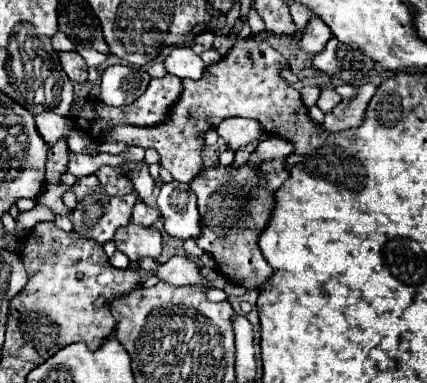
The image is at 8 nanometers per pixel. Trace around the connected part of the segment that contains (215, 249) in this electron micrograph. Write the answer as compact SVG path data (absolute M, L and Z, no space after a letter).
M241 165L241 167L207 167L189 181L191 189L197 195L197 205L201 213L203 233L197 245L215 257L217 269L229 279L245 289L259 289L271 275L273 269L265 261L259 251L257 239L269 221L261 221L261 217L269 217L275 205L275 193L259 183L259 165Z

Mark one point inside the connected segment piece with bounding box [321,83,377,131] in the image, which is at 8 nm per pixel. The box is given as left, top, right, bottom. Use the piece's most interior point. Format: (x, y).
(348, 114)

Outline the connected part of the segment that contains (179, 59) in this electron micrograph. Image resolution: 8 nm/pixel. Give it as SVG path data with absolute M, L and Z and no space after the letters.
M175 47L163 65L167 73L179 79L201 79L205 71L203 59L191 47Z

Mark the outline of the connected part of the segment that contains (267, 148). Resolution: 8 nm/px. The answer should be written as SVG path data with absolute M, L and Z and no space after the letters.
M269 137L263 143L259 143L259 147L255 149L255 155L261 161L267 161L267 159L277 159L277 157L287 157L293 151L295 151L293 143L289 143L285 139L279 139L279 137Z

